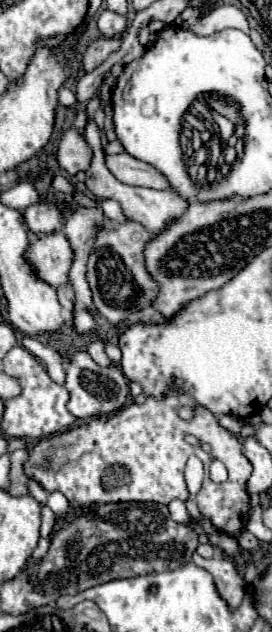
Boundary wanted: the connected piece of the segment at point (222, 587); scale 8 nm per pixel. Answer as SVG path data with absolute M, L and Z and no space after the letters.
M196 555L192 561L198 567L204 567L214 577L214 583L216 583L216 589L218 589L220 597L228 603L230 611L236 611L236 607L240 607L240 603L244 599L246 581L236 573L234 563L224 559L224 557L204 559L200 555Z

